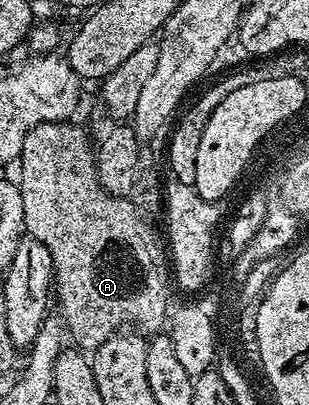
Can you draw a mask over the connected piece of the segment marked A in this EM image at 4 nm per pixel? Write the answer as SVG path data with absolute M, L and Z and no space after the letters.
M72 120L43 122L25 136L18 159L18 185L26 211L27 237L46 244L52 257L54 290L60 296L67 333L81 351L94 352L125 328L156 332L163 327L160 326L163 322L165 325L170 314L170 262L161 239L159 242L155 232L144 223L147 222L145 215L140 213L131 197L119 198L102 188L96 171L94 142L74 123Z

